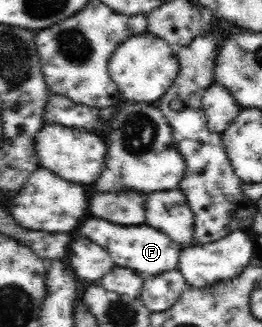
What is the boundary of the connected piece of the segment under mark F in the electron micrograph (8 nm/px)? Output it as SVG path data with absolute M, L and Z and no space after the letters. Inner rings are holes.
M86 218L80 224L80 234L106 248L116 265L134 269L145 276L162 274L178 266L180 247L164 232L158 232L152 226L118 226L100 218Z

